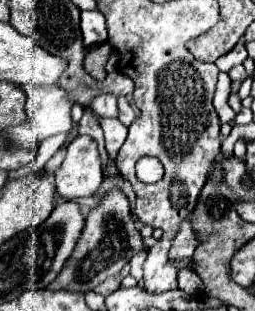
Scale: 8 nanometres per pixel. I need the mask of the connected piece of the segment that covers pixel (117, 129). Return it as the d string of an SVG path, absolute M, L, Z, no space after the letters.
M98 116L98 123L104 131L104 137L106 137L106 151L108 151L108 157L112 163L116 163L116 155L118 155L118 149L122 147L124 139L126 139L126 133L128 133L128 127L124 127L118 119L106 119L106 117Z

